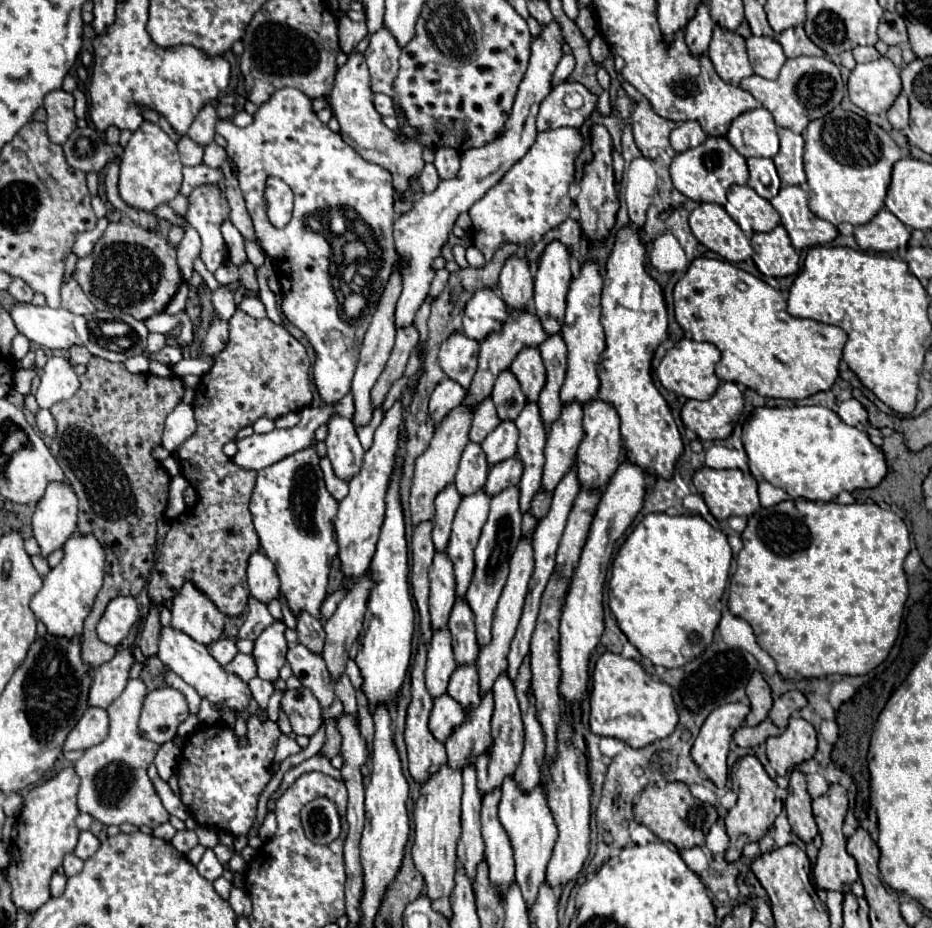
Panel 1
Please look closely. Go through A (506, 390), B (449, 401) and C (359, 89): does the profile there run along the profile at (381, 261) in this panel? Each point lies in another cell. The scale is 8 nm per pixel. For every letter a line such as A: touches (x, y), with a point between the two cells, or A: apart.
A: apart
B: apart
C: touches (369, 161)

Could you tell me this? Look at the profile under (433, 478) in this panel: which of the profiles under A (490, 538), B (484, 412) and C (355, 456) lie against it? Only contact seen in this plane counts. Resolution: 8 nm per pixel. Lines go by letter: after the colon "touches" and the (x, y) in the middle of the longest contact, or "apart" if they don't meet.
A: apart
B: touches (470, 424)
C: apart

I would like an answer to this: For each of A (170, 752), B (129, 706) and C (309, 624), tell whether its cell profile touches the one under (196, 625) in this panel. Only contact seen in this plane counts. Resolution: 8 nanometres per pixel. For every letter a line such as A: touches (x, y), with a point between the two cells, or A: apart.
A: apart
B: apart
C: apart

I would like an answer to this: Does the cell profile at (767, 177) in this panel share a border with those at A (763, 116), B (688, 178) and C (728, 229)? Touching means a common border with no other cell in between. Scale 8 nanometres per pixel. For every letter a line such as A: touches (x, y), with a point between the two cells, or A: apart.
A: touches (758, 156)
B: touches (748, 170)
C: apart

